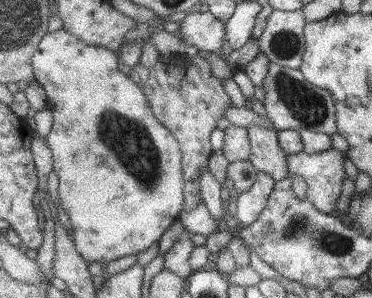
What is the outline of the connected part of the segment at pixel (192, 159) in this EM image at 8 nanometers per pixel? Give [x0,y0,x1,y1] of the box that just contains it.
[127,54,232,210]

